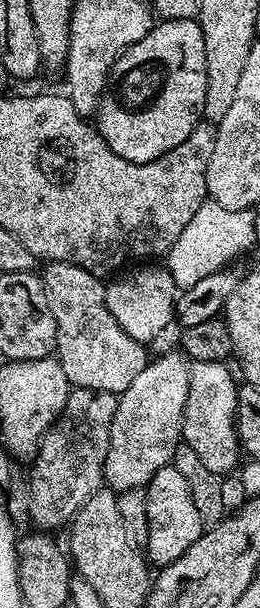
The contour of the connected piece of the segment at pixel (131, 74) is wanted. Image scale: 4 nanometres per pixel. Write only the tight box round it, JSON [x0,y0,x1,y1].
[96,19,208,165]

